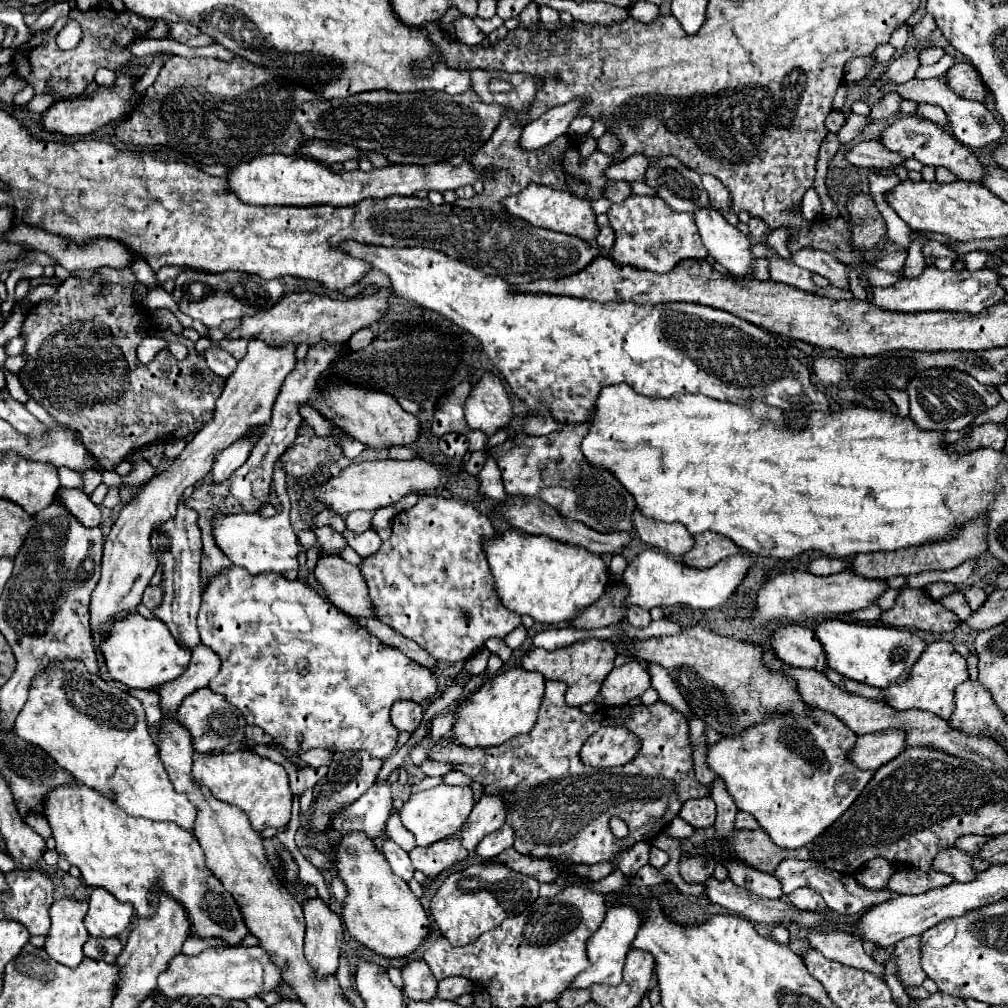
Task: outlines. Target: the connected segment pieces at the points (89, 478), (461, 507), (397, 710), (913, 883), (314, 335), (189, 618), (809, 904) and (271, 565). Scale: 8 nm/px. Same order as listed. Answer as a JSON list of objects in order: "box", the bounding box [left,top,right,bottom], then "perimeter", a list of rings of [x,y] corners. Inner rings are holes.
[{"box":[82,471,102,495],"perimeter":[[[98,471],[84,473],[82,477],[84,477],[84,483],[86,483],[86,495],[90,495],[102,483],[102,477]]]},{"box":[360,495,522,665],"perimeter":[[[420,495],[412,509],[394,517],[392,537],[360,563],[374,617],[418,643],[438,663],[448,665],[466,661],[490,637],[506,637],[522,625],[522,617],[508,611],[495,590],[482,545],[494,535],[490,519],[470,503]],[[430,637],[438,647],[430,647]]]},{"box":[390,701,422,733],"perimeter":[[[396,701],[390,709],[390,717],[392,717],[392,723],[398,731],[406,731],[406,733],[412,733],[418,725],[420,725],[420,719],[422,719],[422,705],[416,703],[416,701]]]},{"box":[888,869,950,895],"perimeter":[[[906,869],[906,871],[898,871],[890,877],[888,881],[888,889],[894,893],[906,893],[906,895],[918,895],[918,893],[926,893],[930,889],[936,887],[944,887],[950,885],[950,877],[946,873],[940,871],[922,871],[922,869]]]},{"box":[228,289,392,347],"perimeter":[[[380,289],[380,293],[372,295],[372,297],[366,297],[366,299],[354,299],[354,301],[334,301],[334,299],[328,299],[328,297],[322,297],[322,295],[316,295],[316,293],[310,293],[310,291],[294,291],[294,293],[288,293],[284,295],[278,303],[274,303],[268,311],[264,313],[256,313],[252,317],[242,317],[240,319],[240,325],[228,335],[230,339],[244,339],[244,341],[252,341],[252,339],[262,339],[266,345],[270,347],[284,347],[288,343],[306,343],[308,347],[314,347],[318,345],[320,341],[326,341],[326,343],[346,343],[358,329],[362,327],[368,327],[370,323],[378,321],[390,307],[388,303],[388,297],[392,293],[388,293],[386,289]]]},{"box":[152,495,204,649],"perimeter":[[[186,495],[180,499],[178,511],[174,519],[168,519],[158,525],[158,529],[152,533],[152,549],[156,551],[158,567],[162,567],[162,603],[152,611],[154,617],[164,621],[168,629],[172,631],[174,639],[184,649],[194,649],[200,643],[200,635],[196,629],[196,617],[204,593],[204,585],[200,579],[200,555],[202,555],[202,535],[198,527],[198,513],[190,507],[186,507]]]},{"box":[788,887,826,913],"perimeter":[[[800,887],[800,889],[792,891],[792,893],[788,895],[788,901],[790,901],[796,909],[800,909],[800,911],[818,911],[818,913],[822,913],[822,911],[826,909],[824,899],[820,897],[820,893],[812,891],[812,889],[808,889],[808,887]]]},{"box":[212,511,298,573],"perimeter":[[[280,511],[274,517],[262,517],[260,513],[236,513],[224,515],[216,513],[212,517],[212,535],[220,551],[234,563],[244,567],[248,573],[284,573],[298,569],[298,539],[292,529],[288,511]]]}]

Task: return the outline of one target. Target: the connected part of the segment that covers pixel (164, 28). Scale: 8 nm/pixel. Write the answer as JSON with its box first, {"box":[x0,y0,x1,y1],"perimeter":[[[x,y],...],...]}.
{"box":[146,21,169,39],"perimeter":[[[157,21],[155,26],[148,31],[146,38],[148,39],[163,39],[169,36],[169,27],[163,21]]]}

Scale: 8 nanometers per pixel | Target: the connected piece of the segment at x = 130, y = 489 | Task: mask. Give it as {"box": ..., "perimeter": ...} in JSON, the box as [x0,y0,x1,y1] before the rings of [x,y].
{"box":[118,485,142,505],"perimeter":[[[120,485],[118,491],[120,491],[120,503],[126,505],[138,497],[138,493],[142,491],[142,485]]]}

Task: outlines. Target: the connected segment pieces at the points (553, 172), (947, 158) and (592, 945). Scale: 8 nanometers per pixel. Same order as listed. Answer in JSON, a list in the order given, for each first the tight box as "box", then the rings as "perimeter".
[{"box":[454,121,612,211],"perimeter":[[[504,121],[498,125],[494,135],[488,139],[488,143],[474,153],[470,159],[474,165],[480,165],[484,169],[484,193],[476,195],[472,199],[456,199],[454,205],[458,207],[476,207],[476,209],[490,209],[490,211],[500,211],[502,197],[506,195],[516,195],[530,183],[542,183],[552,189],[568,189],[574,195],[580,195],[582,199],[600,199],[602,197],[602,187],[606,185],[604,171],[612,165],[612,159],[602,153],[594,151],[588,159],[578,157],[578,147],[570,137],[560,137],[552,141],[546,147],[540,147],[538,151],[522,151],[518,147],[522,125],[514,125],[510,121]]]},{"box":[880,115,984,183],"perimeter":[[[904,115],[900,119],[896,119],[880,137],[880,143],[892,151],[898,153],[906,159],[916,159],[922,165],[932,165],[932,167],[948,167],[952,169],[952,173],[956,173],[958,179],[964,181],[974,181],[978,183],[984,177],[984,165],[976,159],[976,155],[964,147],[962,143],[958,143],[954,137],[950,137],[946,131],[942,131],[940,127],[936,127],[932,121],[926,119],[918,119],[914,115]]]},{"box":[568,905,642,989],"perimeter":[[[618,905],[618,907],[610,907],[606,911],[606,917],[600,925],[600,929],[588,939],[586,943],[586,953],[590,959],[590,967],[584,969],[572,983],[568,989],[590,989],[590,985],[594,983],[604,983],[604,985],[620,985],[622,983],[622,967],[624,967],[624,959],[630,951],[630,945],[636,937],[636,931],[642,925],[642,915],[636,907],[628,907],[628,905]]]}]

